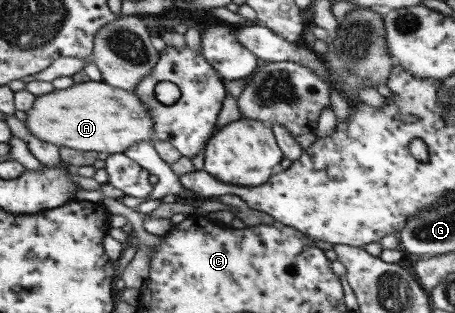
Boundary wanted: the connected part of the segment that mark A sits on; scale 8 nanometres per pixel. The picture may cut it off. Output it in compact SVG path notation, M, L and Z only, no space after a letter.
M76 81L65 89L38 95L25 113L23 126L30 134L51 145L79 151L123 153L138 141L155 141L153 122L132 92L111 87L102 81Z

